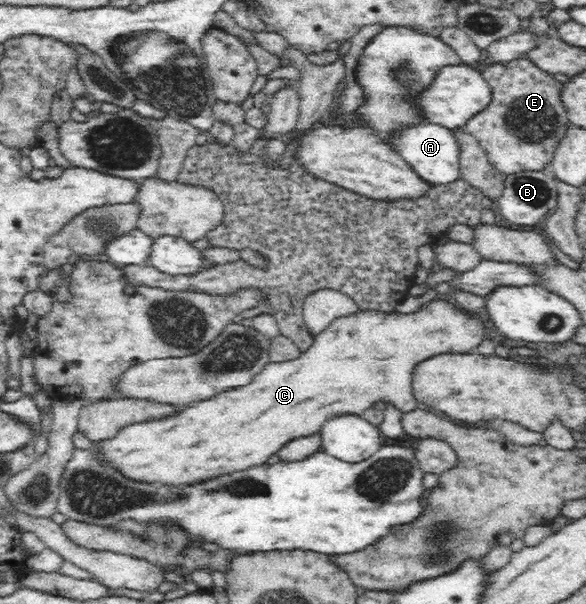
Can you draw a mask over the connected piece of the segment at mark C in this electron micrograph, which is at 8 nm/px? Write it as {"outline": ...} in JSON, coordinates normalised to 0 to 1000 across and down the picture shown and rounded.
{"outline":[[[739,495],[724,508],[718,508],[718,512],[708,515],[708,518],[695,520],[676,515],[671,518],[640,518],[638,515],[614,513],[613,518],[606,518],[606,522],[578,525],[578,528],[572,528],[551,551],[538,555],[529,576],[520,583],[514,583],[507,594],[480,601],[459,599],[439,621],[435,621],[435,624],[432,624],[425,637],[418,637],[418,641],[391,644],[362,661],[346,664],[343,671],[329,671],[329,674],[309,677],[309,680],[305,680],[302,687],[295,687],[295,690],[278,690],[278,694],[251,697],[251,700],[234,700],[234,704],[227,704],[227,707],[220,707],[220,710],[210,710],[210,717],[203,717],[196,727],[169,733],[169,737],[179,737],[179,743],[186,743],[186,753],[183,753],[179,747],[171,747],[171,753],[174,753],[181,763],[189,760],[188,767],[206,770],[206,776],[213,776],[213,783],[220,783],[220,790],[234,790],[237,796],[288,796],[288,800],[343,796],[343,790],[363,790],[363,783],[394,783],[398,776],[425,776],[425,770],[442,770],[442,767],[449,770],[452,763],[461,765],[468,762],[473,757],[473,750],[488,733],[493,733],[493,730],[541,719],[548,712],[548,707],[551,707],[551,700],[558,699],[561,690],[568,690],[568,687],[596,684],[599,687],[616,689],[623,679],[637,674],[640,667],[654,664],[669,669],[677,679],[684,680],[686,687],[715,679],[715,667],[705,659],[705,647],[701,647],[700,634],[700,624],[708,604],[734,591],[759,584],[792,586],[809,583],[811,576],[821,571],[831,536],[831,528],[802,525],[802,522],[775,508],[775,503],[770,503],[766,497],[756,495]]]}

